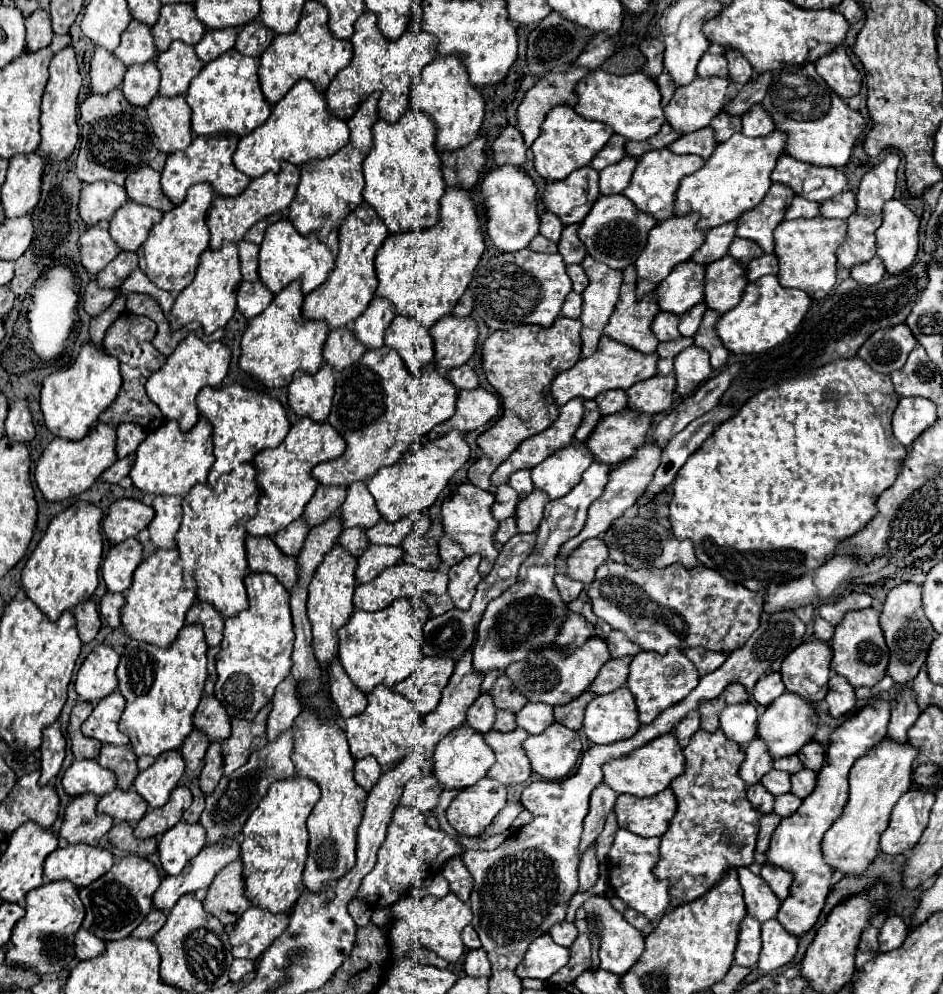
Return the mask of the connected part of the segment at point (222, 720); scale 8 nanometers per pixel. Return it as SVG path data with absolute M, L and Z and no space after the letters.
M205 695L193 715L193 727L197 731L203 731L209 739L213 741L225 741L231 735L231 721L225 715L225 707L217 703L215 697Z

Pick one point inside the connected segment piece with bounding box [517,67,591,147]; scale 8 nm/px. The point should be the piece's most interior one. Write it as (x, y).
(553, 89)

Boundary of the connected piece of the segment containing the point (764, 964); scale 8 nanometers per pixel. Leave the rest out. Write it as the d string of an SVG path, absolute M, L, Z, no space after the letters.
M769 919L761 925L761 939L763 939L763 951L757 967L767 973L783 967L797 953L799 939L787 933L777 919Z

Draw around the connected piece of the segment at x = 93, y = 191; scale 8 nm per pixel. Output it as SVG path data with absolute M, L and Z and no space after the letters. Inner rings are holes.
M89 183L81 189L79 199L79 217L87 227L95 225L97 221L109 221L113 211L127 203L125 187L115 183Z

